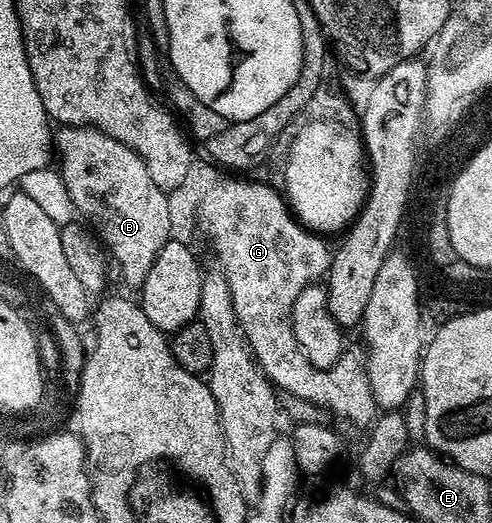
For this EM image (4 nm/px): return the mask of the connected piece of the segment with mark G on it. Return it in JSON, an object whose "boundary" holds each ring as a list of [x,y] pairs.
{"boundary":[[[242,177],[236,183],[218,187],[203,203],[200,221],[205,224],[205,228],[201,234],[210,238],[210,243],[218,254],[218,267],[227,279],[235,313],[245,329],[251,351],[268,380],[276,384],[279,390],[284,389],[286,395],[300,397],[328,411],[330,409],[344,420],[365,428],[374,421],[378,413],[366,368],[334,365],[328,370],[316,369],[308,361],[308,357],[304,356],[292,331],[292,307],[307,286],[321,280],[329,272],[332,251],[329,246],[326,248],[327,240],[321,234],[315,234],[302,226],[292,214],[287,200],[279,192],[278,195],[262,183],[248,183]]]}

